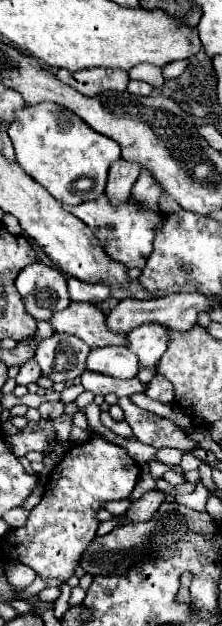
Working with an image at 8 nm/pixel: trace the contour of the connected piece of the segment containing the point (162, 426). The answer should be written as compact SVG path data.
M122 397L120 405L124 411L124 421L132 427L138 441L152 445L156 449L160 447L176 447L180 451L200 449L200 443L192 441L180 427L176 427L174 421L140 409L130 401L130 397Z

